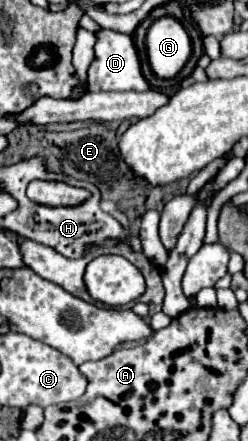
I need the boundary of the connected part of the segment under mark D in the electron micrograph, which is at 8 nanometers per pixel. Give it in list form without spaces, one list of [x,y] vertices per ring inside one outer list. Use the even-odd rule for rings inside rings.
[[[100,28],[94,32],[96,44],[94,44],[94,60],[88,68],[88,88],[92,92],[98,90],[134,90],[134,92],[144,92],[148,90],[148,82],[142,76],[140,70],[140,60],[134,48],[134,40],[130,34],[122,34],[116,30]]]

